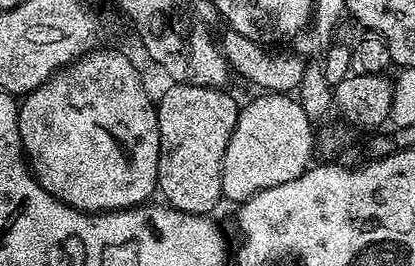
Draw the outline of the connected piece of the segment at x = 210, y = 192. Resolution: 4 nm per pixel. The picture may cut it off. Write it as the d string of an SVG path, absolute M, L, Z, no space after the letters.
M185 80L182 86L171 87L161 102L159 98L156 103L159 124L157 190L165 197L162 199L179 212L209 216L217 205L222 205L223 152L227 152L239 113L239 102L227 91Z

